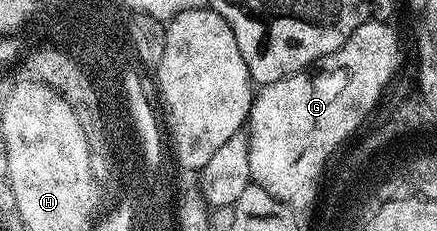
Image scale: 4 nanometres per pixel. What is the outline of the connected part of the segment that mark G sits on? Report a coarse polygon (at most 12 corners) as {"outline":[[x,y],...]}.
{"outline":[[368,19],[328,57],[262,86],[254,184],[292,211],[399,69]]}

